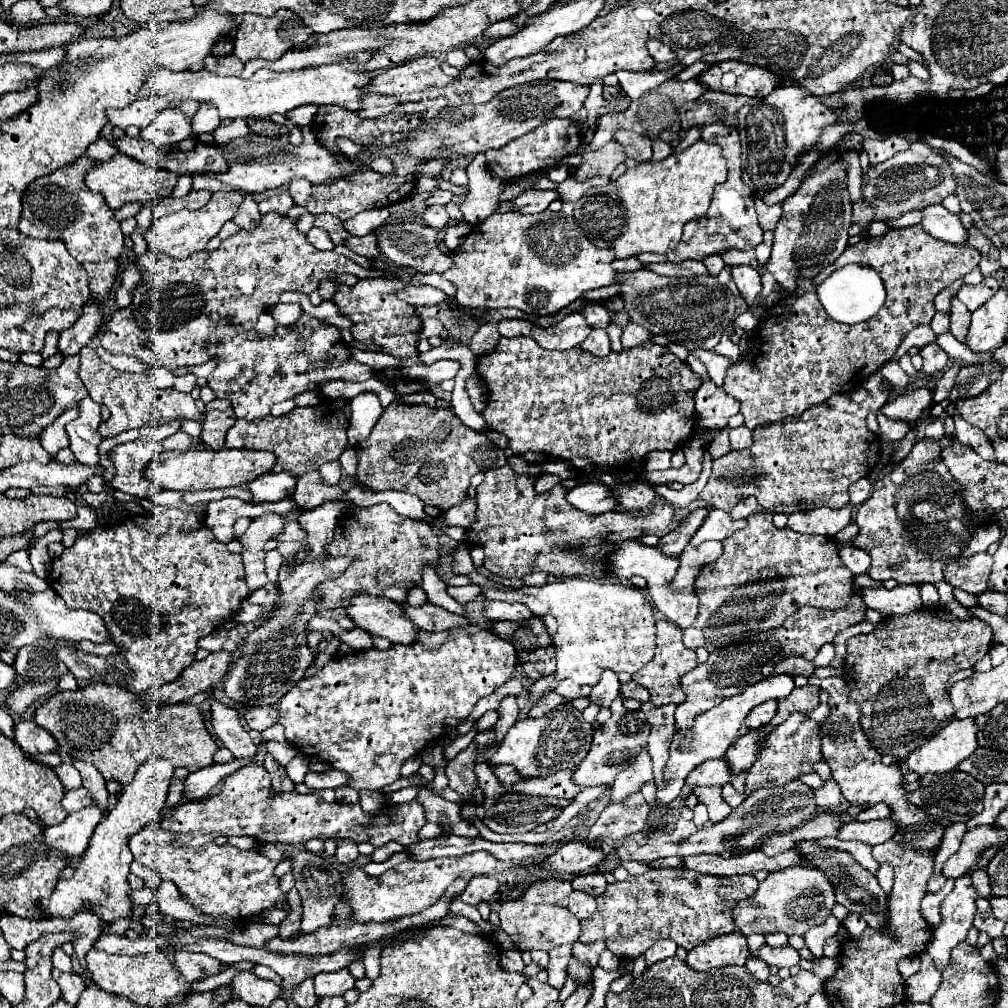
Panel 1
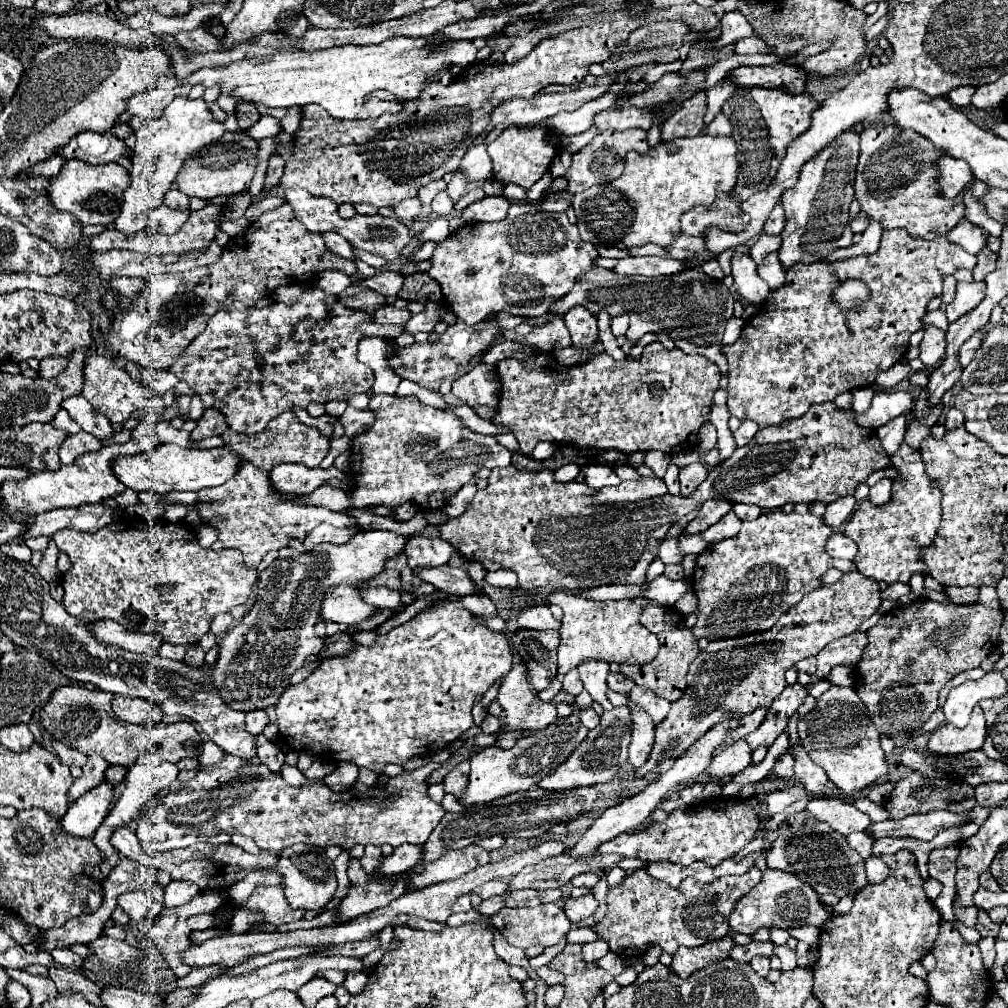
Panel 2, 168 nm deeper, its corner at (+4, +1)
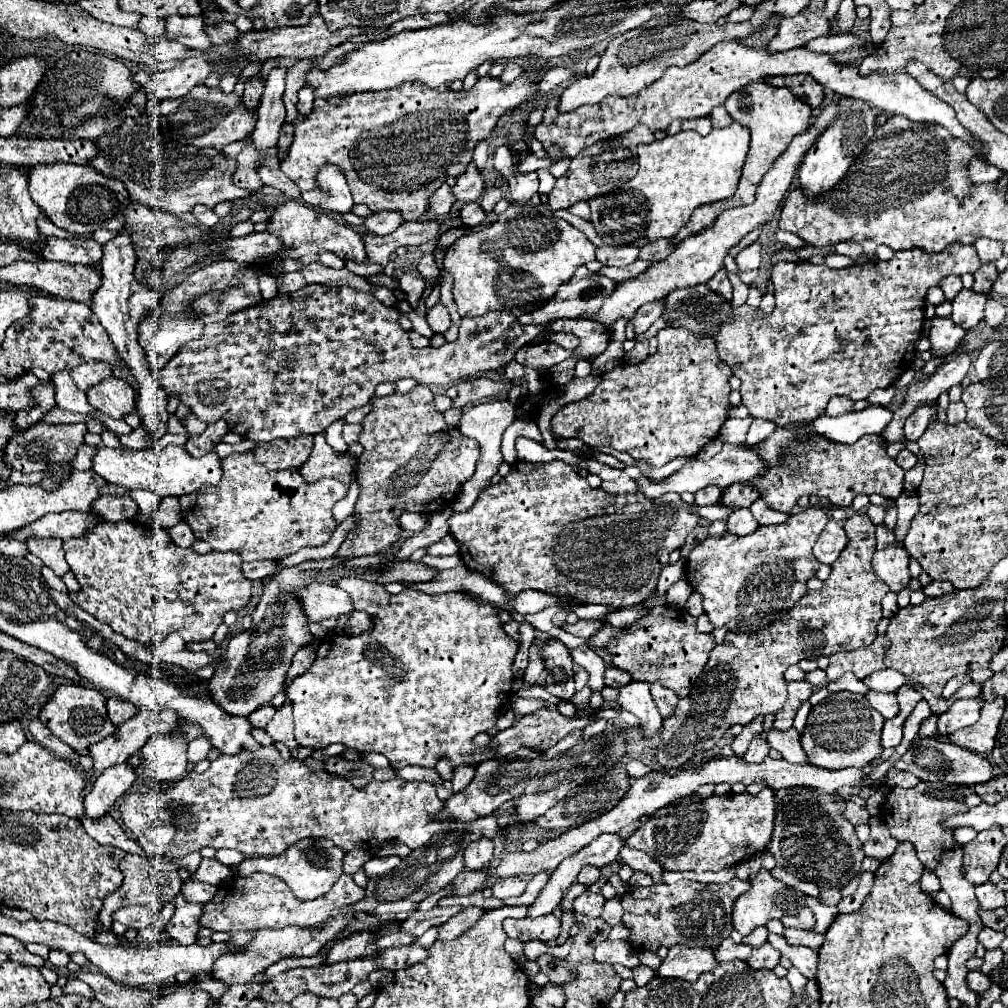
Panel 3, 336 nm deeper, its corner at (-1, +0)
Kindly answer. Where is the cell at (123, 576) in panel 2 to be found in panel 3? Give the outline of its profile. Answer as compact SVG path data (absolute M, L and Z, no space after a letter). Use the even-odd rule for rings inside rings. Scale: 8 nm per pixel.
M109 522L109 524L101 524L95 526L95 530L89 530L89 534L85 534L83 538L69 538L65 540L65 558L67 564L71 568L71 572L75 574L77 582L81 584L81 592L77 594L69 594L71 600L81 606L85 612L89 612L91 616L95 616L99 622L109 624L117 634L123 634L129 640L137 640L143 646L159 646L169 634L179 632L183 636L185 642L205 642L213 636L213 632L217 630L217 626L223 622L223 614L229 610L241 610L247 606L247 602L251 600L251 580L247 580L241 572L241 558L235 552L209 552L209 554L197 554L193 548L179 548L169 540L169 534L163 528L155 528L155 526L119 526L121 522Z

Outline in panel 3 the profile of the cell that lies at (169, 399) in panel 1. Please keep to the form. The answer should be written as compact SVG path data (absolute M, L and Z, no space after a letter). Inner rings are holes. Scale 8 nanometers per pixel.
M107 378L87 390L87 400L93 408L111 418L123 418L135 410L135 390L121 378Z

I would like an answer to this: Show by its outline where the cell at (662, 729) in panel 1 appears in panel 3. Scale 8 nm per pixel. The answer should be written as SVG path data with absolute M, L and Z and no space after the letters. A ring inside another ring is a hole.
M651 684L651 694L653 694L653 700L655 700L657 708L659 708L661 718L671 716L673 708L675 708L675 704L679 700L677 692L673 692L673 690L669 690L669 688L661 686L661 684Z

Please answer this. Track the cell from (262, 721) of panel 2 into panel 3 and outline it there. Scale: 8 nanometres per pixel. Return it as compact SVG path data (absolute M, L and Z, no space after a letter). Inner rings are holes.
M263 704L259 706L259 710L255 710L255 714L249 716L249 722L255 726L255 728L265 728L267 722L275 716L275 706L273 704Z

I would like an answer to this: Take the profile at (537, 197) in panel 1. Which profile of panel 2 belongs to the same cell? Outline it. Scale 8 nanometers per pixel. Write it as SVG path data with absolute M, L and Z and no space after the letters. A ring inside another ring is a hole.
M504 195L484 197L482 201L468 205L462 211L462 217L464 217L464 223L470 223L470 221L502 221L502 219L506 219L508 209L510 209L510 199L506 199Z

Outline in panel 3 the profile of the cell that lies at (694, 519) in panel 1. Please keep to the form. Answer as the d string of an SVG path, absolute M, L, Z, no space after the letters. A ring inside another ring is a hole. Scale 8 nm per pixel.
M739 484L739 486L731 486L731 490L725 490L721 504L731 508L749 508L757 498L759 498L759 492L753 486Z

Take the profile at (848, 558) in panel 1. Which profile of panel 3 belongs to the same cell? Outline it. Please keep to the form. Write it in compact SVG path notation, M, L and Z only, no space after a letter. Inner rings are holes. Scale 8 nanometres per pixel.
M829 520L825 530L821 532L821 536L817 538L817 542L813 546L813 556L821 564L831 564L831 562L835 562L835 558L839 558L845 544L847 544L847 536L843 534L841 524L835 520Z

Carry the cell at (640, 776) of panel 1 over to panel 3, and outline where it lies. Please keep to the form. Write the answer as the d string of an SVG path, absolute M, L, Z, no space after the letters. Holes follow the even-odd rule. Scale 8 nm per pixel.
M629 682L619 690L619 706L633 712L639 720L641 726L639 730L643 732L643 736L653 736L655 732L659 732L663 718L657 712L657 706L649 694L649 684L647 682Z

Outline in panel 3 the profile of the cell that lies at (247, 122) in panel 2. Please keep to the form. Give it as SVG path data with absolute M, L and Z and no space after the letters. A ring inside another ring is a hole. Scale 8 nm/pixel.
M253 76L245 82L245 90L242 95L243 103L249 110L256 110L258 108L261 96L262 87L265 86L265 80L259 76Z

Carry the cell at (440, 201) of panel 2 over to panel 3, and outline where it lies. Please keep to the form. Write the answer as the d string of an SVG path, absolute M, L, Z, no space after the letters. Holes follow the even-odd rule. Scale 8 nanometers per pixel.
M471 162L467 166L467 172L461 178L457 178L457 186L453 188L453 194L457 196L455 208L461 208L467 202L477 202L481 198L483 190L485 190L485 180L483 180L481 172L477 170L477 166Z

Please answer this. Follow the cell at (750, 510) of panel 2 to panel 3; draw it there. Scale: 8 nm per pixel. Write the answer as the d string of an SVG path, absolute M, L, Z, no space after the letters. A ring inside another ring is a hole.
M759 498L759 502L753 502L753 504L749 506L749 510L751 510L751 514L755 514L757 522L763 524L763 526L769 526L769 524L783 524L783 522L787 522L789 516L791 516L791 512L773 510L773 508L767 506L767 502L761 500L761 498Z

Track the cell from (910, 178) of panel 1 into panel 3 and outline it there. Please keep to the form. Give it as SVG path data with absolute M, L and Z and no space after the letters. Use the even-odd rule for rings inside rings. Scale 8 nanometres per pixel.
M975 158L971 160L971 166L969 166L969 178L971 182L975 184L983 184L983 182L997 182L999 178L1003 178L1005 172L987 164L983 158Z

